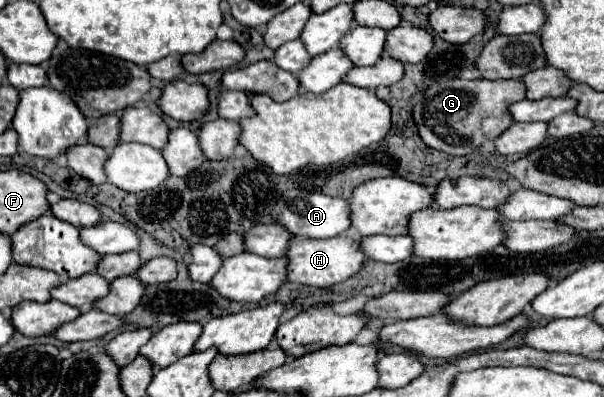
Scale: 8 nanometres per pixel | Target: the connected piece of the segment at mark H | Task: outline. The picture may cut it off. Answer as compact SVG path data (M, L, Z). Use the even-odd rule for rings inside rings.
M293 237L285 253L287 259L287 283L311 285L311 287L331 287L349 279L363 265L365 255L359 251L359 243L351 237L331 237L331 239L303 239Z

